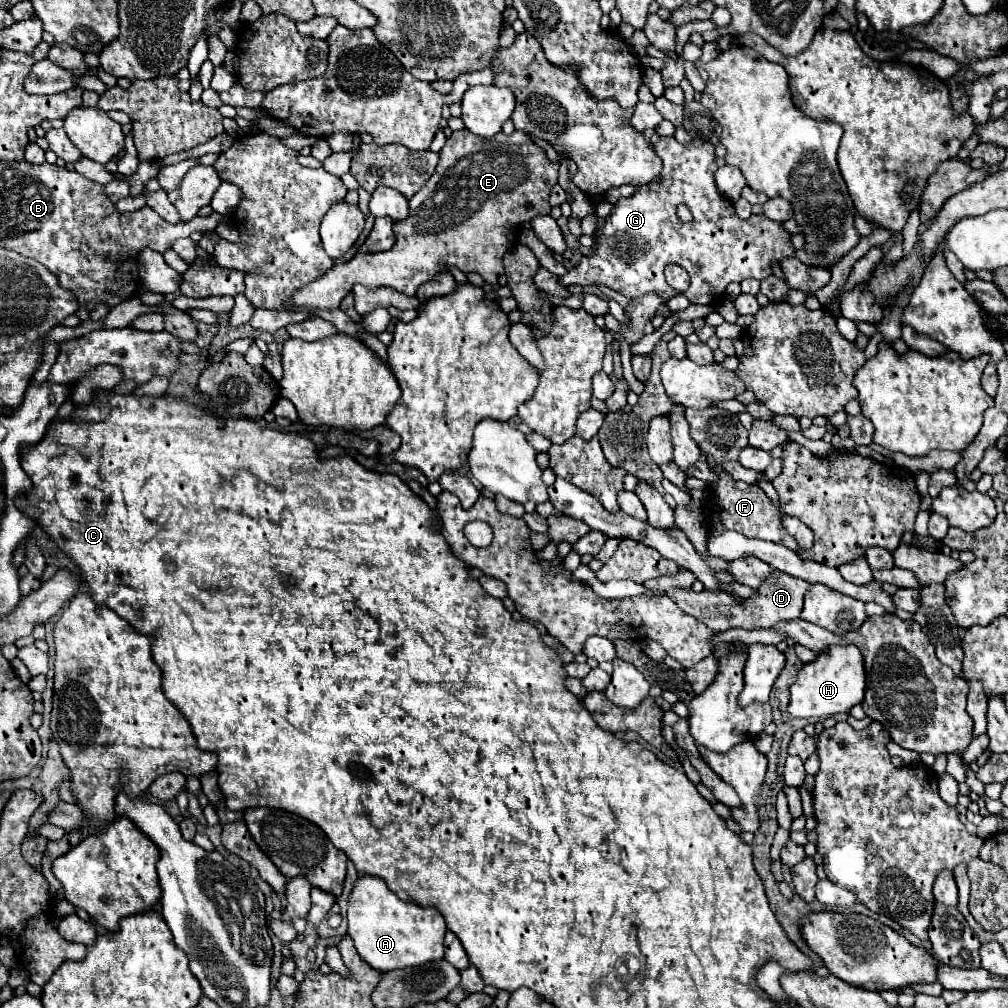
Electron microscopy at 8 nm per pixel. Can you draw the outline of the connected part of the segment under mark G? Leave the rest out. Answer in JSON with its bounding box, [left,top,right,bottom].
[560,138,794,304]

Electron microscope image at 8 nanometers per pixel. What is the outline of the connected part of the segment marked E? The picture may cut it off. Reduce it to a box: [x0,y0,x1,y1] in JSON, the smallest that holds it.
[284,128,560,314]

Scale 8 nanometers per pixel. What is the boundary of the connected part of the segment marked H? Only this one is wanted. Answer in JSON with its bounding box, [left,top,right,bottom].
[788,646,866,718]

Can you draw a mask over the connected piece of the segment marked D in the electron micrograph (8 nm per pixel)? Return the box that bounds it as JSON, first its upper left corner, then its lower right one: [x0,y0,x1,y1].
[668,572,810,632]

